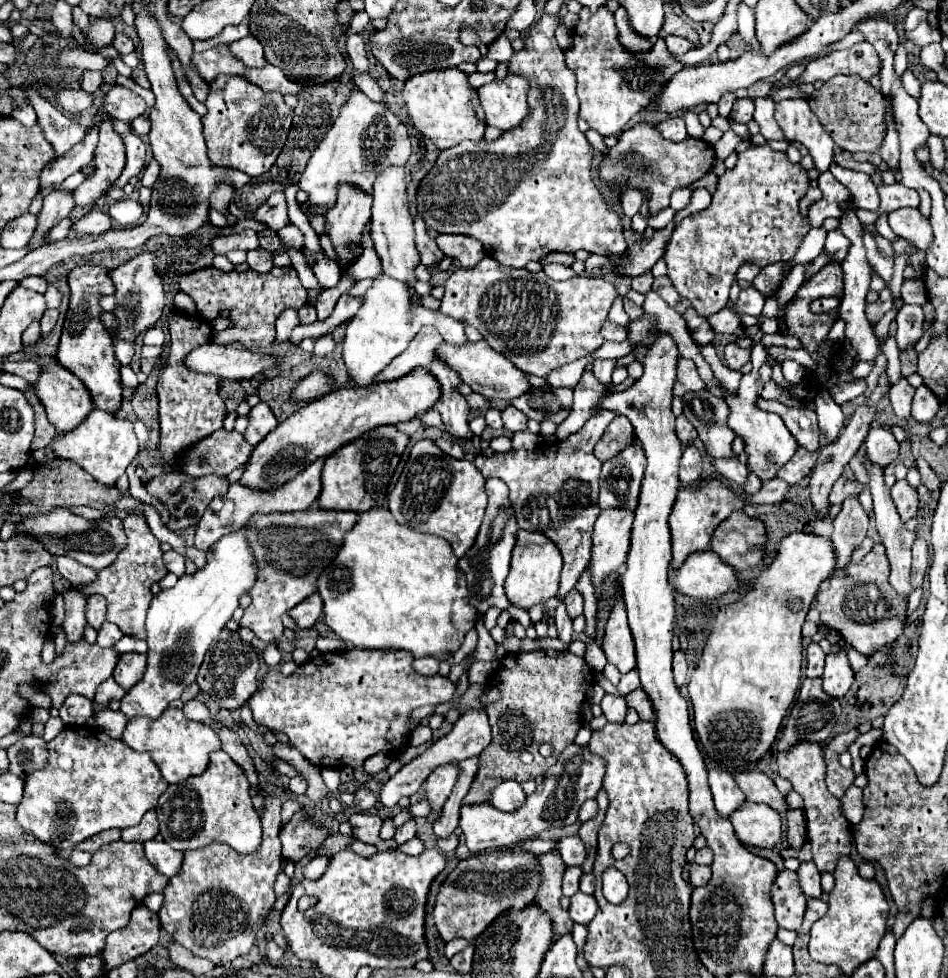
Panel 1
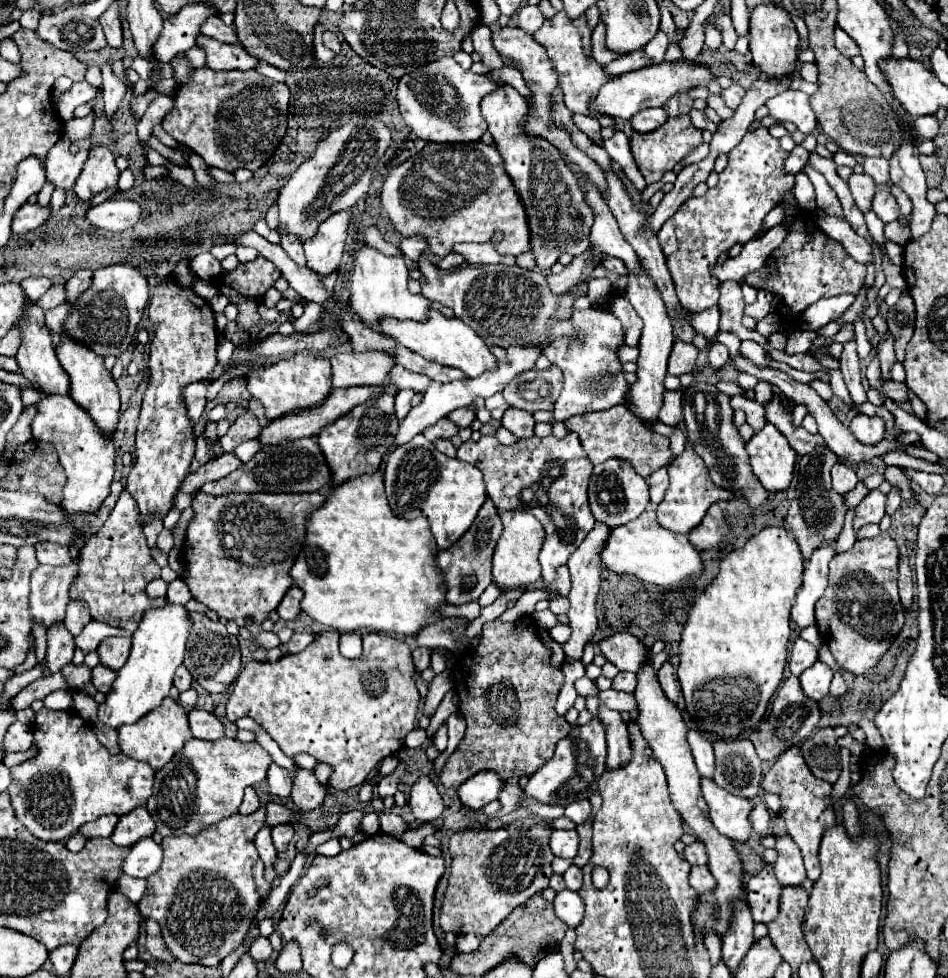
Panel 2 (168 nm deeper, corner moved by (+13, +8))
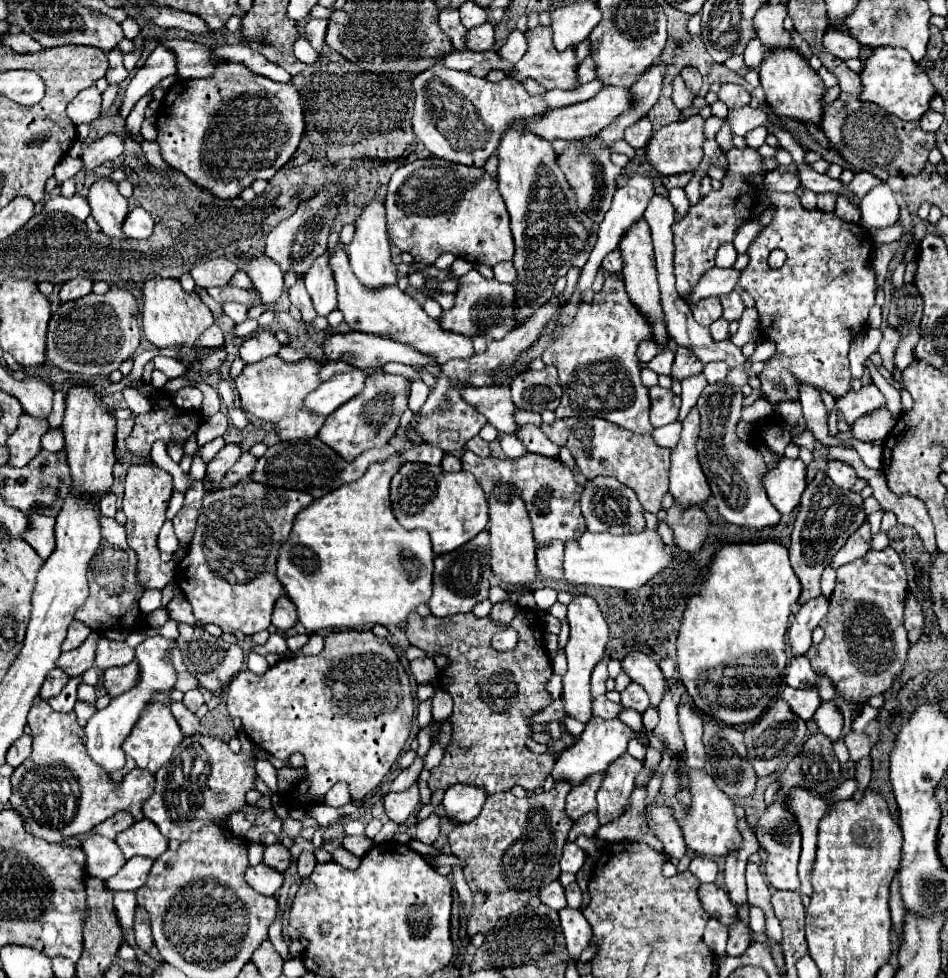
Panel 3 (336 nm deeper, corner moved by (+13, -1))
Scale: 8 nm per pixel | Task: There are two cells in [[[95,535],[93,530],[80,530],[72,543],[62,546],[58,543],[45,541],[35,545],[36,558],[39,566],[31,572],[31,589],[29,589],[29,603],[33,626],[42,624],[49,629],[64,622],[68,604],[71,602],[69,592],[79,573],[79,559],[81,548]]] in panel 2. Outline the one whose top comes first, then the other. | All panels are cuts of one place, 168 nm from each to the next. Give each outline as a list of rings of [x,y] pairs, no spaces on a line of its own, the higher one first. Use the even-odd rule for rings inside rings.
[[[80,530],[72,543],[68,545],[68,551],[71,557],[71,564],[64,567],[53,567],[51,565],[39,564],[31,572],[31,589],[29,589],[29,603],[33,626],[42,624],[44,628],[49,629],[64,622],[65,613],[68,604],[71,602],[69,592],[72,584],[77,580],[79,573],[79,559],[81,548],[88,543],[95,535],[93,530]]]
[[[45,541],[35,545],[36,558],[39,564],[53,567],[64,567],[71,564],[71,557],[67,546]]]

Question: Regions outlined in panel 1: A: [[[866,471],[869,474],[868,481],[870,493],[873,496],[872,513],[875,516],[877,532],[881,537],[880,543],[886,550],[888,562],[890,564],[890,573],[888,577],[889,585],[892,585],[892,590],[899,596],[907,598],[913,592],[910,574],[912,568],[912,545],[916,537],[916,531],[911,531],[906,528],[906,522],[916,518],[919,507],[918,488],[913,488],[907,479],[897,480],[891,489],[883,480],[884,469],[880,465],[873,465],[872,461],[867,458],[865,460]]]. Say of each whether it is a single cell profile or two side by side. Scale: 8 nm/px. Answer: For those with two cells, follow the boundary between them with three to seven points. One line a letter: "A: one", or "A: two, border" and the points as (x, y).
A: two, border (890, 489), (890, 498), (898, 515), (905, 522)

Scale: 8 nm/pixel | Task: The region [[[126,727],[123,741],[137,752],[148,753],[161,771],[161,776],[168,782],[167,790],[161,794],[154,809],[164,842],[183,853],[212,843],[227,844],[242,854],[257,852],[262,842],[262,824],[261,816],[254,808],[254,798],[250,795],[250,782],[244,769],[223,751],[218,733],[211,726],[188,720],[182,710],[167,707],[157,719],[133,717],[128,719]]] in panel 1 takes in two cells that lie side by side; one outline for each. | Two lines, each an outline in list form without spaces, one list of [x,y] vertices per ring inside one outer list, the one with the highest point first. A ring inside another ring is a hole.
[[[167,707],[157,719],[128,719],[122,739],[130,748],[148,753],[168,784],[177,784],[205,772],[212,752],[222,750],[218,733],[199,721],[188,720],[180,709]]]
[[[222,750],[212,752],[209,764],[200,775],[177,784],[168,784],[155,807],[160,834],[171,848],[190,852],[212,843],[227,844],[236,852],[257,852],[261,845],[261,821],[250,795],[250,782],[230,756]]]

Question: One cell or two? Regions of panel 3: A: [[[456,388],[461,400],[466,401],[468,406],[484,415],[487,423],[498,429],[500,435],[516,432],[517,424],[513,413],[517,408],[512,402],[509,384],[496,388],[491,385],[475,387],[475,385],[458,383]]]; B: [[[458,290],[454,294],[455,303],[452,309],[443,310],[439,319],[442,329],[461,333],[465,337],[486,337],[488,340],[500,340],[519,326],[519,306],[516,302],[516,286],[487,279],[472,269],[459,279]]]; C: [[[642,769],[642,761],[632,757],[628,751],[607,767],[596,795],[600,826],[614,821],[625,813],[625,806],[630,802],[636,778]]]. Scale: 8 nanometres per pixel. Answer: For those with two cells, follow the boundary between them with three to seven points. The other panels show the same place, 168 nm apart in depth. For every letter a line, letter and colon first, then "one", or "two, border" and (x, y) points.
A: one
B: one
C: one

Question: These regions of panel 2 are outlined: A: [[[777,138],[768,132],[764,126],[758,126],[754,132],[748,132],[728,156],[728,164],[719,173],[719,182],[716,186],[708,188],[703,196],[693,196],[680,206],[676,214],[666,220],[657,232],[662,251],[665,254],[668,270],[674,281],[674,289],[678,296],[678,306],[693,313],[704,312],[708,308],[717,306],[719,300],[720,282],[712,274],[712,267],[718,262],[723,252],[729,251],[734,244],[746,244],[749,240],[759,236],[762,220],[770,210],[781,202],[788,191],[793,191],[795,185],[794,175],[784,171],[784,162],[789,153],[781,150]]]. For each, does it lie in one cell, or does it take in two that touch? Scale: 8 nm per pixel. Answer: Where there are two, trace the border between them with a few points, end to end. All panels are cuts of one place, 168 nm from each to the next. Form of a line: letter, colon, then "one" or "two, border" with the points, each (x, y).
A: one

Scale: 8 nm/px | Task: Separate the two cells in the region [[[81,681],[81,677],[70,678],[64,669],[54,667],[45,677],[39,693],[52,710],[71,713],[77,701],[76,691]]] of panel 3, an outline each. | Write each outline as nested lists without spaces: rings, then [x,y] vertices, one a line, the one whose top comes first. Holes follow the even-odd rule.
[[[54,667],[51,672],[45,677],[44,683],[39,691],[42,700],[47,700],[60,694],[65,685],[70,681],[70,675],[61,669],[61,667]]]
[[[72,677],[60,694],[46,700],[49,708],[56,712],[71,713],[77,701],[77,688],[81,683],[81,677]]]

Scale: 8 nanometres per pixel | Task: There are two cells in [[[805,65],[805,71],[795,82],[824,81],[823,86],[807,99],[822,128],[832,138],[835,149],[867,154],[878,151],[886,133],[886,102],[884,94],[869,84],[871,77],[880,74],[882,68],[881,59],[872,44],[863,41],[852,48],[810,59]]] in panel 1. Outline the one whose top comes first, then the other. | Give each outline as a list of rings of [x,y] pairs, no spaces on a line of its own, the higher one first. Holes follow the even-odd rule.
[[[866,41],[846,50],[834,51],[810,59],[805,65],[805,71],[795,81],[796,83],[813,83],[816,80],[825,82],[839,74],[858,76],[869,82],[872,76],[880,74],[882,68],[877,51]]]
[[[833,76],[807,97],[810,108],[822,128],[832,138],[835,149],[870,154],[880,149],[886,133],[886,102],[882,92],[878,92],[865,79],[858,76]]]

